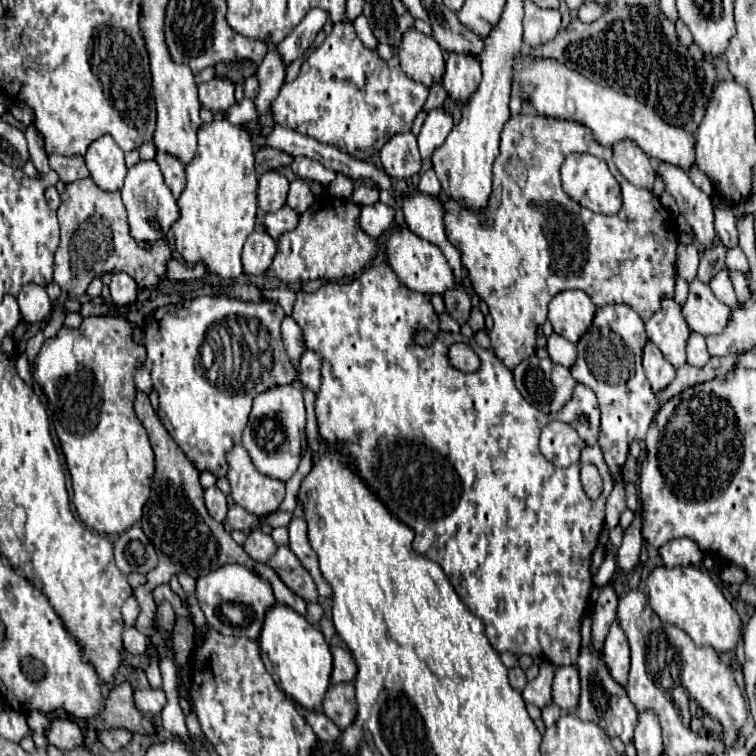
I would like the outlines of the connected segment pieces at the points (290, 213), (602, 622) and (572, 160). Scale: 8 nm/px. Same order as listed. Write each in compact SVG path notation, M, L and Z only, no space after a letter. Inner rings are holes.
M282 206L278 212L268 212L260 216L266 232L276 240L284 232L290 232L298 226L298 214L290 206Z
M612 586L602 588L596 600L596 606L592 610L592 648L594 652L602 650L608 628L616 620L616 606L618 606L618 596L614 588Z
M576 154L576 156L568 156L564 166L562 166L562 186L564 192L578 202L580 206L590 208L592 212L600 212L600 214L614 214L622 208L622 197L620 187L616 178L612 176L612 172L608 170L604 160L594 160L588 154Z

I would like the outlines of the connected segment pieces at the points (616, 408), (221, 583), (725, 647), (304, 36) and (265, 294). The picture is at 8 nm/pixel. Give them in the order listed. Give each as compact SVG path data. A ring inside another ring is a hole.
M604 306L596 312L592 326L580 338L578 362L570 368L574 380L594 390L598 398L602 412L598 442L614 478L618 478L620 468L626 462L630 442L646 438L646 430L658 412L656 394L652 392L642 368L642 346L646 340L644 322L630 306Z
M240 564L222 566L222 568L218 568L218 570L202 576L202 578L198 578L198 582L196 582L196 596L200 600L202 612L204 612L210 628L216 628L222 634L246 636L250 640L256 640L260 636L262 620L264 620L266 612L276 604L274 592L270 588L270 582L268 580L262 580L258 574L250 572L248 568L244 568ZM230 604L236 604L238 606L238 610L242 612L242 618L236 618L234 620L230 616L230 612L234 608L222 610L224 606L230 606Z
M688 564L678 568L654 568L646 580L646 592L650 608L662 622L682 628L698 646L712 646L716 652L728 652L736 648L740 616L732 604L724 598L718 584L708 572Z
M312 8L312 10L304 16L304 20L292 30L292 34L286 36L286 38L276 46L280 58L282 58L282 62L284 62L286 66L290 66L294 60L298 60L298 58L308 50L308 46L314 42L316 34L322 30L322 26L326 24L326 20L328 20L326 10L322 10L322 8Z
M262 288L262 298L268 300L268 302L280 304L282 310L284 310L284 314L290 316L290 314L292 314L292 308L294 308L296 294L294 294L294 290L290 290L290 288L274 288L274 290Z

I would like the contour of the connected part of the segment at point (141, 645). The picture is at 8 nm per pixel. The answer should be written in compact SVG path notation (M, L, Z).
M134 626L132 628L126 628L122 638L124 638L124 648L130 654L144 654L146 644L148 644L148 638L142 632L138 632Z

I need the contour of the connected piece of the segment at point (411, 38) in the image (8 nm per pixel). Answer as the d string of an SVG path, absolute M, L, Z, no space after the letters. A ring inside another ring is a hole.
M410 30L404 34L404 40L398 48L398 54L400 54L400 66L402 70L416 82L422 82L426 84L428 88L432 84L438 84L444 76L444 52L442 48L438 46L438 42L432 38L432 36L424 36L420 34L418 30Z

